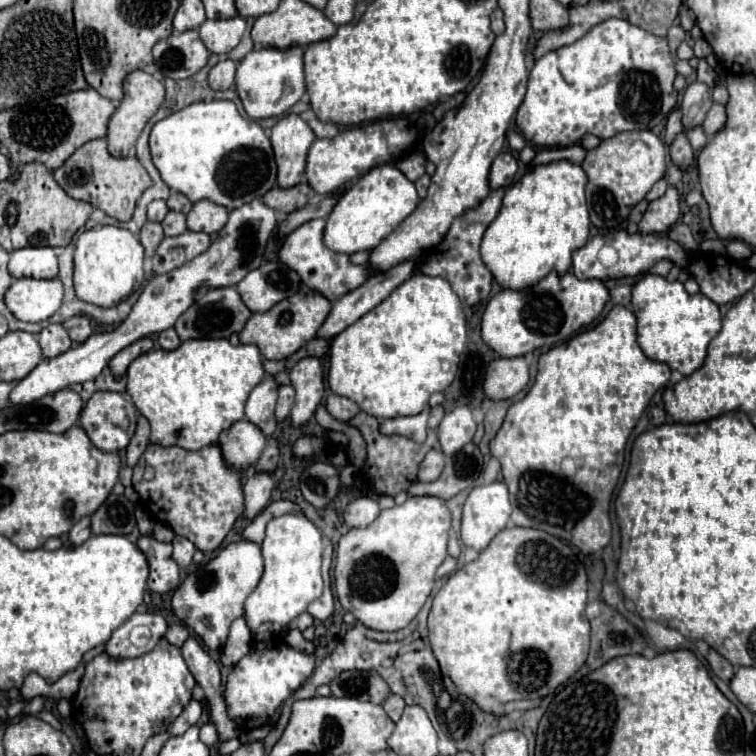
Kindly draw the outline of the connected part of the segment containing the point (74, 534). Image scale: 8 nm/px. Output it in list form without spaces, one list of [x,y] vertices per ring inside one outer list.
[[[83,517],[79,523],[73,525],[73,529],[69,531],[69,539],[73,545],[81,545],[91,537],[91,519]]]

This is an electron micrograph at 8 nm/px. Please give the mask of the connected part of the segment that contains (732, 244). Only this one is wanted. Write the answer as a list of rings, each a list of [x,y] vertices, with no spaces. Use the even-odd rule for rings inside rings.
[[[727,241],[727,255],[733,257],[735,261],[741,261],[741,259],[747,259],[751,255],[751,249],[743,243],[743,241]]]

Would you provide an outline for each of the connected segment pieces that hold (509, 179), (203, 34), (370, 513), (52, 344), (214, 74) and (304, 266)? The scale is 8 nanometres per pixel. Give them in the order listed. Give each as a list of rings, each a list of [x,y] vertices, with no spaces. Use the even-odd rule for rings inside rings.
[[[499,153],[491,165],[491,171],[489,171],[489,187],[491,189],[509,187],[513,183],[517,169],[519,169],[517,161],[513,159],[511,153]]]
[[[239,15],[231,19],[219,19],[219,21],[207,19],[199,27],[199,37],[211,53],[223,55],[229,53],[241,41],[243,31],[245,31],[245,19]]]
[[[361,495],[347,505],[343,519],[347,527],[367,527],[369,523],[373,523],[373,519],[377,519],[379,513],[381,513],[379,501],[375,497]]]
[[[51,323],[39,333],[39,345],[43,349],[43,357],[57,357],[57,355],[65,353],[67,349],[71,349],[73,343],[71,343],[67,331],[63,329],[63,325]]]
[[[229,59],[219,61],[211,71],[209,71],[209,87],[215,91],[225,91],[229,87],[233,87],[235,81],[235,69],[237,65]]]
[[[311,219],[307,223],[299,225],[295,231],[291,231],[283,239],[283,243],[279,247],[279,259],[287,267],[293,267],[293,271],[297,271],[301,275],[301,281],[309,289],[325,295],[329,301],[335,301],[335,299],[347,295],[349,291],[355,291],[371,277],[371,263],[353,265],[349,261],[349,255],[327,249],[323,245],[323,229],[325,229],[325,219]]]

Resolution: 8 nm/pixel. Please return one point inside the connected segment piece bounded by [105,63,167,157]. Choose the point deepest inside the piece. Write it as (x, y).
(144, 90)

